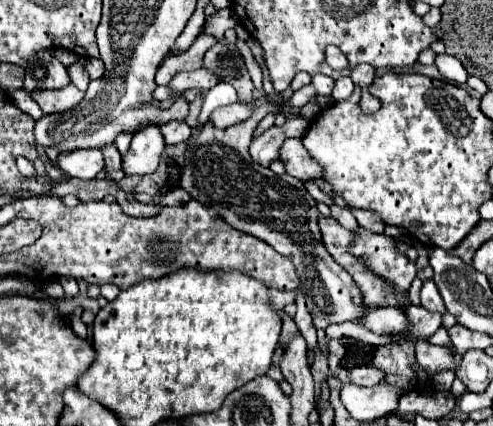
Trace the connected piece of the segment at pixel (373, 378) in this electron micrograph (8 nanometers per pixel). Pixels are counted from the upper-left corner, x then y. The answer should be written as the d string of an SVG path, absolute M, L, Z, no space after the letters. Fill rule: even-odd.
M361 365L361 367L351 369L351 383L355 385L371 387L371 385L381 383L383 379L385 379L385 373L375 365Z

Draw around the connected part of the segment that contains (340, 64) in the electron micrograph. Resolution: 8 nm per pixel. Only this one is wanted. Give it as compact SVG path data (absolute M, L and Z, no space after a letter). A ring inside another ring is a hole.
M330 45L326 48L325 60L335 70L347 67L347 58L337 46Z

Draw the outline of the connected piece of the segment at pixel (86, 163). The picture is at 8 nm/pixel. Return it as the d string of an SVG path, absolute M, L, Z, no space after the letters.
M77 149L77 151L63 151L57 157L57 167L71 177L93 179L97 177L99 171L105 169L105 163L99 149Z

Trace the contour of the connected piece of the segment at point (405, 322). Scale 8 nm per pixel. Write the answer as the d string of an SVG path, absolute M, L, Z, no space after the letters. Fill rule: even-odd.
M379 307L371 309L365 319L361 319L363 327L367 327L373 333L401 333L411 327L407 313L399 307Z

